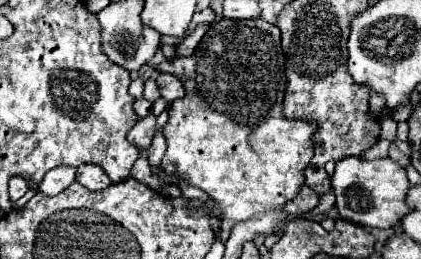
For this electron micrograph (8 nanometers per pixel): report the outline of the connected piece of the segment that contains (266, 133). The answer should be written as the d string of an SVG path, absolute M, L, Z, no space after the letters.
M226 18L214 20L210 32L206 32L192 56L166 60L160 64L160 70L180 78L186 88L186 96L172 102L170 120L162 128L168 146L162 170L178 182L204 190L220 208L220 240L226 242L236 224L246 222L260 212L284 210L304 184L304 170L314 152L310 136L314 134L316 124L282 116L286 74L278 26L260 18L242 22Z

